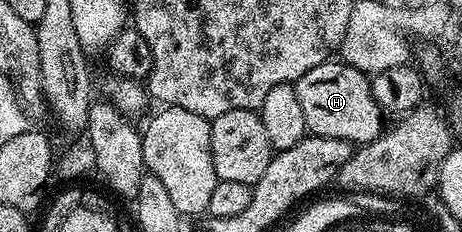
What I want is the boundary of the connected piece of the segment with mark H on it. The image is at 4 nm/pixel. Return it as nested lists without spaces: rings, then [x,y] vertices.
[[[341,60],[311,68],[295,85],[306,131],[318,138],[338,138],[354,144],[374,142],[383,132],[383,111],[369,87],[370,79]]]

